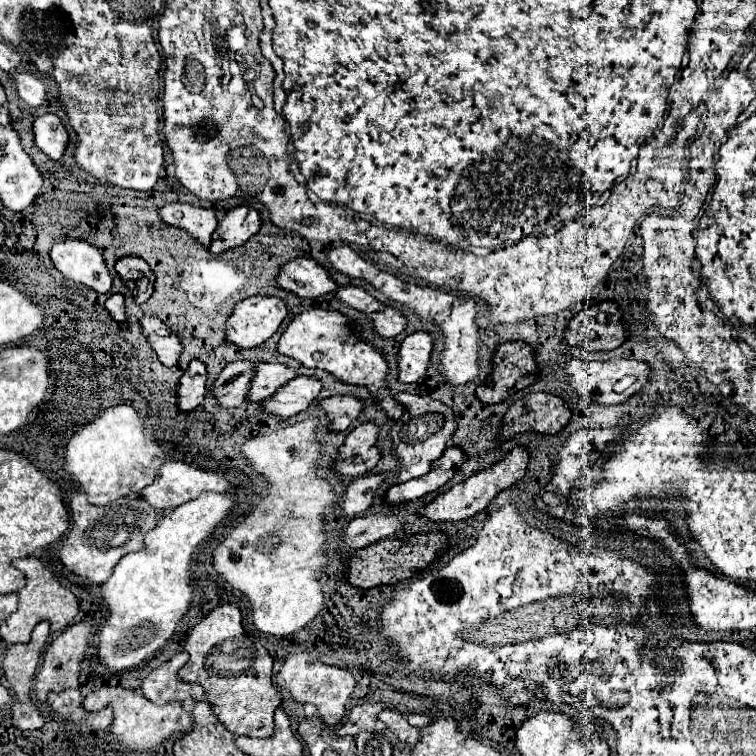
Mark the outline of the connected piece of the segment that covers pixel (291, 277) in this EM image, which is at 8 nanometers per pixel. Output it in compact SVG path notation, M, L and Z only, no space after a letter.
M298 257L286 263L276 281L284 289L304 299L322 297L338 289L338 283L332 279L328 269L312 257Z

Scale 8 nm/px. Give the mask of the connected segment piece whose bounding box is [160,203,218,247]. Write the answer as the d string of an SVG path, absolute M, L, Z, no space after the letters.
M168 203L160 209L160 215L168 225L188 231L196 241L200 241L206 247L210 245L212 233L218 227L212 209L190 205L190 203Z

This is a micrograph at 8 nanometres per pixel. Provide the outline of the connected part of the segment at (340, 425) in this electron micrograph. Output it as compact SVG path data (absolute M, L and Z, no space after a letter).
M336 395L320 401L320 407L330 415L330 429L348 431L352 423L360 417L364 401L354 395Z

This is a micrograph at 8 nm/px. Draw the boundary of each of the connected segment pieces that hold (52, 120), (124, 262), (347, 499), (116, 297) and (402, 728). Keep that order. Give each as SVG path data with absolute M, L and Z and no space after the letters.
M44 113L34 121L32 129L36 147L50 155L54 161L60 161L68 149L68 131L60 117L54 113Z
M134 255L122 257L116 263L116 271L124 281L138 281L140 277L146 277L148 281L154 281L154 271L150 269L150 265Z
M384 473L356 477L350 483L350 487L346 489L346 495L340 503L342 515L348 515L348 517L364 515L368 511L368 507L372 505L372 501L374 501L378 485L382 485L382 483L384 483Z
M114 293L108 297L106 301L106 311L110 313L112 319L116 321L124 321L124 313L126 313L126 307L124 307L124 295L122 293Z
M384 709L380 715L378 715L380 721L386 723L386 727L404 743L408 745L416 745L418 743L418 735L420 735L420 727L412 727L408 723L408 719L396 711L396 709Z

